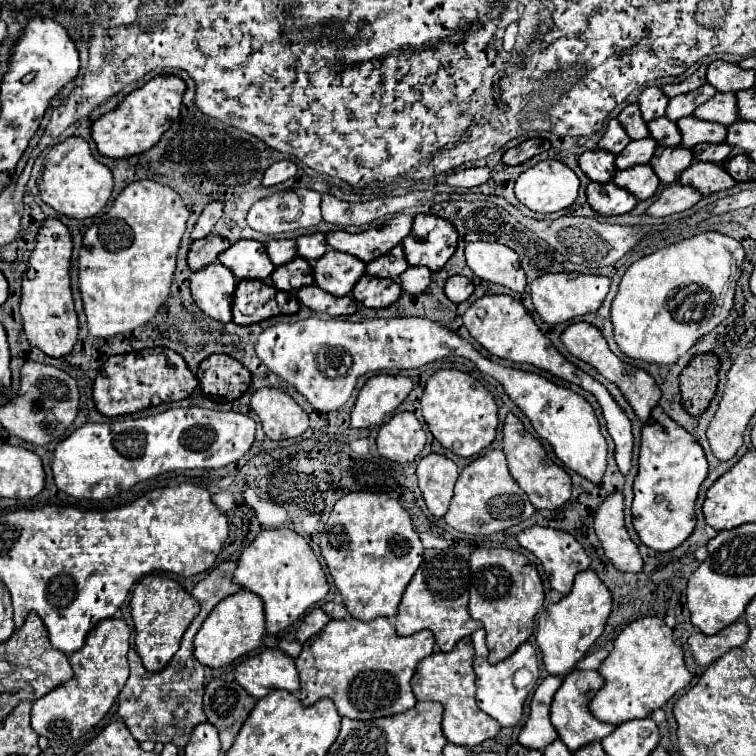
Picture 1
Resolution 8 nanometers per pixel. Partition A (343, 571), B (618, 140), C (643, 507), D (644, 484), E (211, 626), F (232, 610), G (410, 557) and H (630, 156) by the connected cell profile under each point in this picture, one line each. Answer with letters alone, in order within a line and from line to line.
A G
B
C D
E F
H

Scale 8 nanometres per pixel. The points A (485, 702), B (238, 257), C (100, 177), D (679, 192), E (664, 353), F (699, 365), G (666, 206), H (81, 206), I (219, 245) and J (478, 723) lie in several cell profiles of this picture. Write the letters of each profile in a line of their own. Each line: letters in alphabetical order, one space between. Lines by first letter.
A
B
C H
D G
E
F
I
J

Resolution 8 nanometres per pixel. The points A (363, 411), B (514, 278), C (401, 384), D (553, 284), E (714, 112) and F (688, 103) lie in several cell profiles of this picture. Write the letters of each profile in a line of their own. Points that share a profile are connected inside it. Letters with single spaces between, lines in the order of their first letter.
A C
B
D
E
F

